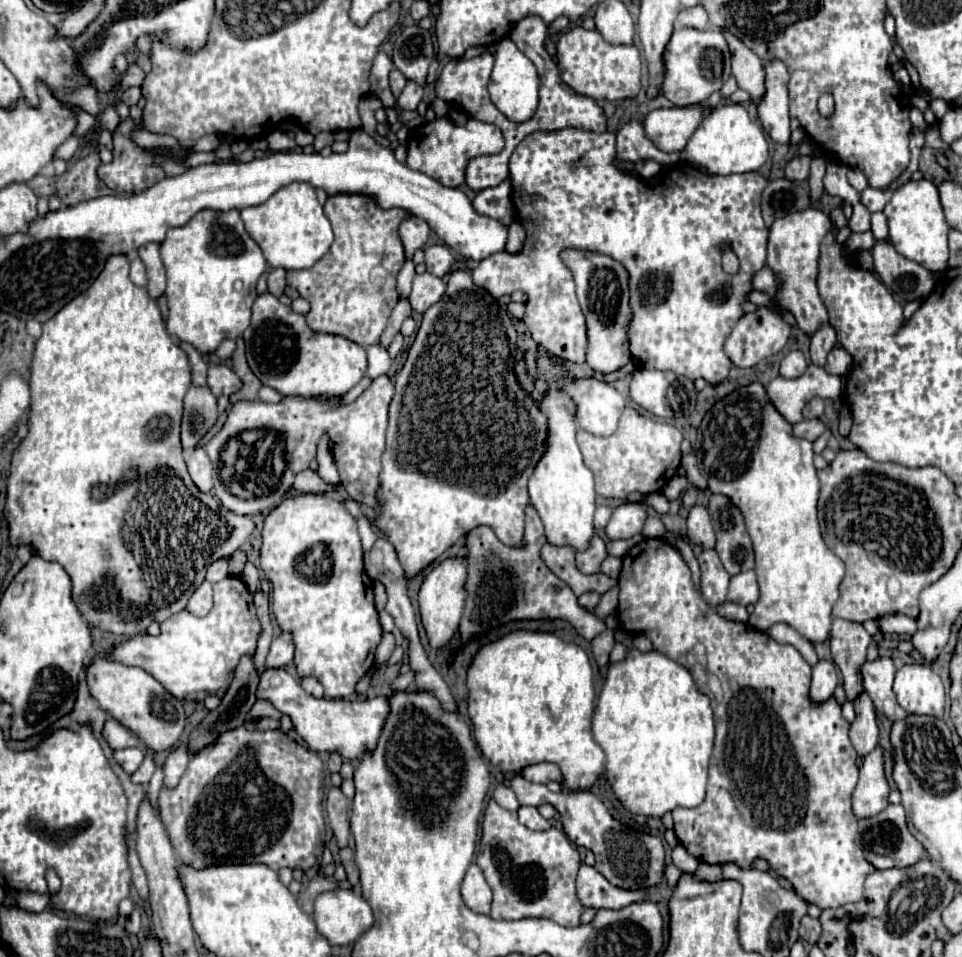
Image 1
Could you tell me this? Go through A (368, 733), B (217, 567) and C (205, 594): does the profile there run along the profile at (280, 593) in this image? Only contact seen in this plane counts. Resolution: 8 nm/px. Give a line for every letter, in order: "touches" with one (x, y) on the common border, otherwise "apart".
A: touches (337, 697)
B: apart
C: apart

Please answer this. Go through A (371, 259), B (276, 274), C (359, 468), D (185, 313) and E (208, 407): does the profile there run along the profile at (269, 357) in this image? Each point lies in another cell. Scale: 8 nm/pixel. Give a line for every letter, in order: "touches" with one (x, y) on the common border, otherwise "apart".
A: touches (332, 333)
B: touches (272, 294)
C: touches (313, 396)
D: touches (251, 315)
E: apart

